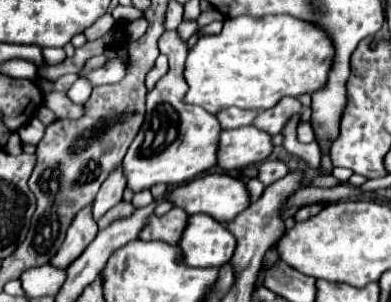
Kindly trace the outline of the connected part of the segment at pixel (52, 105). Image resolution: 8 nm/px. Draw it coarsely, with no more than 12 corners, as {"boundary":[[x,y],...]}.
{"boundary":[[52,91],[44,105],[54,115],[76,119],[82,105],[74,105],[66,93]]}

